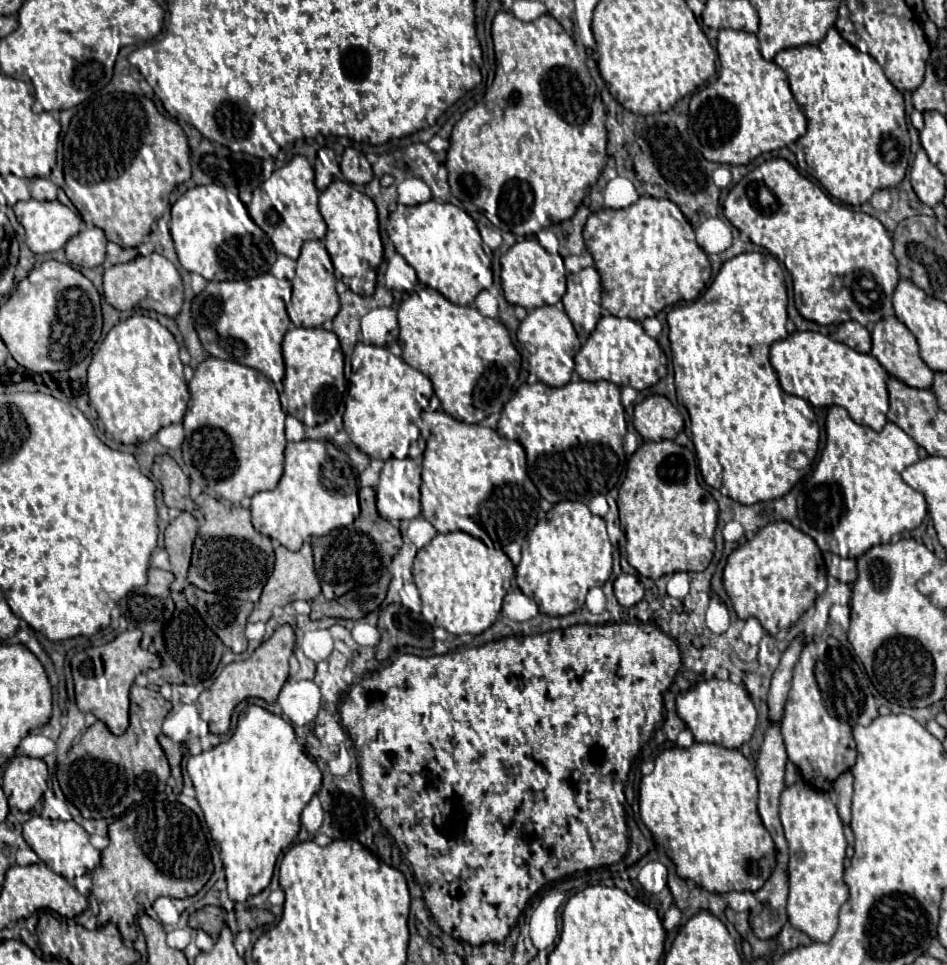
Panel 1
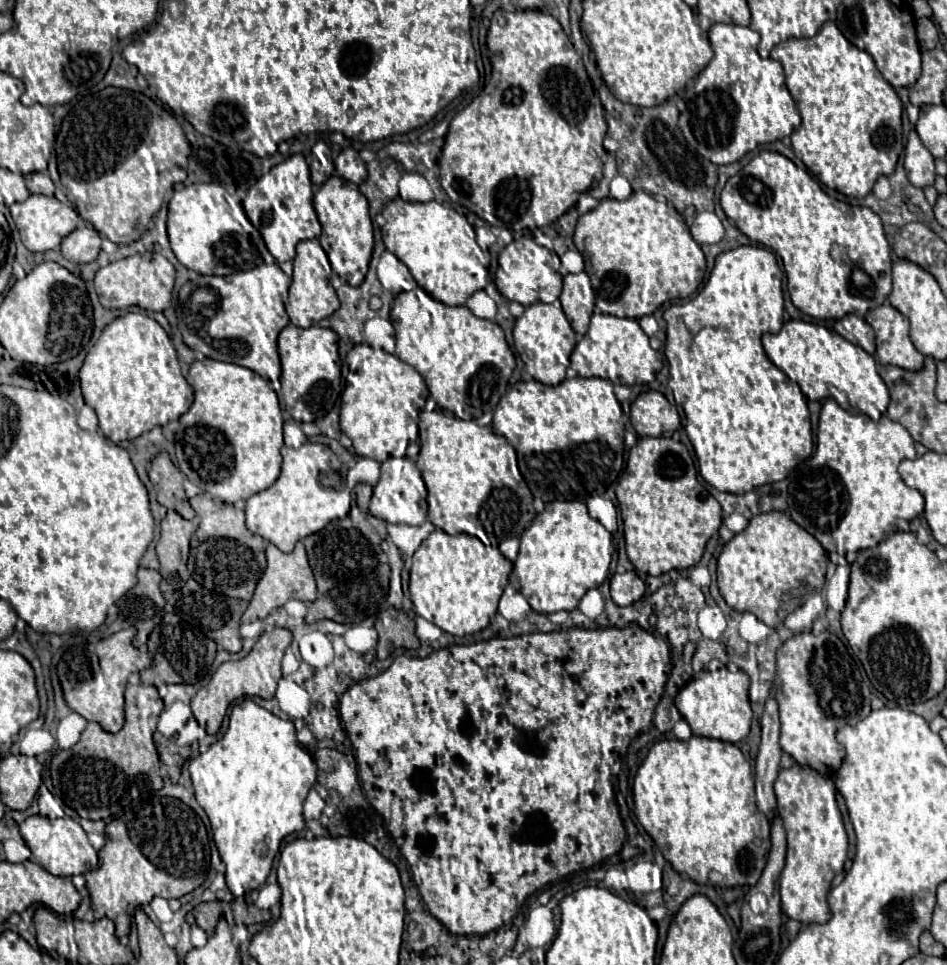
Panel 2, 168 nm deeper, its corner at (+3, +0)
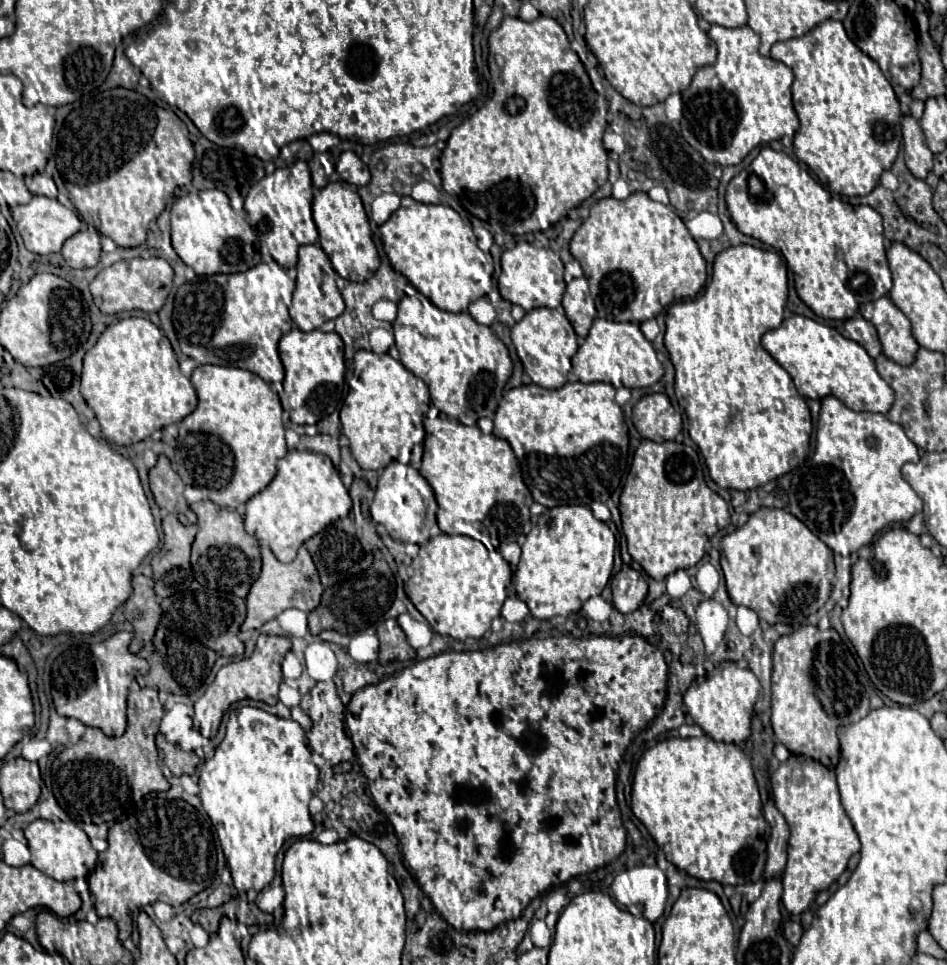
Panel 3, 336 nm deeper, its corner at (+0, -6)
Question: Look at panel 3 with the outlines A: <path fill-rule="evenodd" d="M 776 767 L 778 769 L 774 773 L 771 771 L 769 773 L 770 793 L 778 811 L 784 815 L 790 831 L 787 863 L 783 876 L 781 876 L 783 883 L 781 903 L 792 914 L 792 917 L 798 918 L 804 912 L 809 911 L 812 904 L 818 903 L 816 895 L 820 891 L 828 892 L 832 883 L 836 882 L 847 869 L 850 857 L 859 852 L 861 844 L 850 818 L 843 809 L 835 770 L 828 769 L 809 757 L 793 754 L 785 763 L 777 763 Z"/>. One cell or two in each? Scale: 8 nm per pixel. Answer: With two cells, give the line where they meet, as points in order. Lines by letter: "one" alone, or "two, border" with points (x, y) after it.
A: one

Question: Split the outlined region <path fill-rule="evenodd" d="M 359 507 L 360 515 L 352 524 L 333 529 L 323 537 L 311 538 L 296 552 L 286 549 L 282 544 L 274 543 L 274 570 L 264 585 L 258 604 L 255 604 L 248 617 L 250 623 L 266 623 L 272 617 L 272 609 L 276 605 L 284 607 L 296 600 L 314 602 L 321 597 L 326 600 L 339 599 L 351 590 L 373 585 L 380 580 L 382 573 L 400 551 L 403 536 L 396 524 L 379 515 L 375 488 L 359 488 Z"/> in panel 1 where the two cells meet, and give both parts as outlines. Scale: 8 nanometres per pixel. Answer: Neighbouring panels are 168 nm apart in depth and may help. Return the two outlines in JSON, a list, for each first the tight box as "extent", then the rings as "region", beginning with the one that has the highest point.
[{"extent":[310,488,403,600],"region":[[[359,488],[359,507],[360,515],[352,524],[310,540],[321,596],[326,600],[339,599],[351,590],[376,583],[403,545],[400,529],[377,511],[375,488]]]},{"extent":[248,542,322,623],"region":[[[305,542],[300,550],[296,552],[286,549],[286,547],[279,543],[274,543],[274,546],[274,570],[270,578],[268,578],[266,585],[264,585],[258,604],[255,604],[254,610],[250,613],[250,617],[248,617],[250,623],[256,623],[256,621],[266,623],[266,621],[272,617],[272,609],[274,609],[276,605],[284,607],[284,605],[288,605],[288,603],[296,600],[314,602],[314,600],[322,597],[321,585],[319,578],[316,576],[311,542]]]}]

